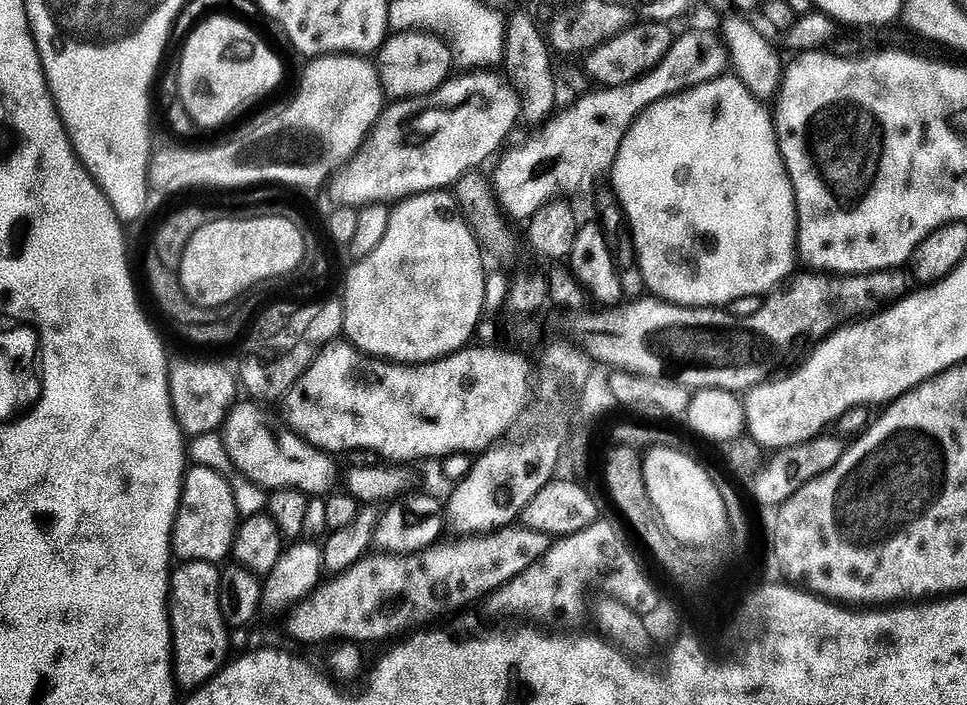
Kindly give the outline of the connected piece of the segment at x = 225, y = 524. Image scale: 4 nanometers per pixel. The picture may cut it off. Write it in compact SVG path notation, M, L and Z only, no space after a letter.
M189 467L184 477L184 486L180 489L180 509L176 512L176 525L172 528L172 550L175 559L180 562L197 560L219 565L220 560L226 559L227 556L229 559L233 551L237 527L238 513L229 479L209 468Z

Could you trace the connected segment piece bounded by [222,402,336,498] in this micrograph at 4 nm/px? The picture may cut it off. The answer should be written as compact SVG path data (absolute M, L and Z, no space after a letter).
M256 402L237 403L232 411L228 413L228 418L224 422L222 435L226 442L226 448L232 459L232 465L237 473L240 473L248 480L254 481L259 488L265 490L275 490L278 488L293 488L299 492L305 492L310 498L324 498L333 491L336 484L336 464L329 453L316 448L313 444L303 440L291 430L280 432L279 438L270 438L273 429L270 426L262 426L266 419L265 413L260 413L261 405Z

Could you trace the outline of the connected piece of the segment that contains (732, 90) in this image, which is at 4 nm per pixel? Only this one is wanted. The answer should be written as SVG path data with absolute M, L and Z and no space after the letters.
M725 74L718 80L711 80L708 84L699 84L697 88L690 88L679 94L669 95L668 99L659 100L657 104L651 104L649 108L640 113L640 117L632 123L630 130L624 135L624 141L618 150L618 158L610 170L613 188L611 191L614 193L615 199L618 201L620 207L624 209L624 219L632 233L632 243L636 246L638 266L644 275L644 283L647 291L651 293L653 297L668 301L671 304L683 305L686 308L719 308L728 305L730 302L734 302L734 298L764 296L781 287L781 285L793 275L792 267L795 266L796 260L798 264L798 217L796 215L796 192L792 188L792 179L789 178L788 171L784 165L784 156L780 153L780 142L776 138L776 126L773 117L770 115L769 109L767 112L764 108L767 107L753 96L751 90L748 89L741 80L737 80L735 75Z

